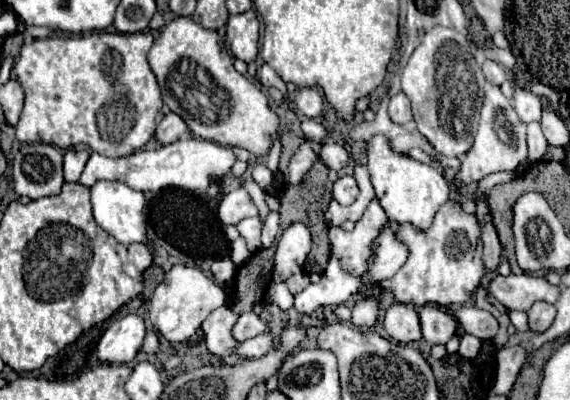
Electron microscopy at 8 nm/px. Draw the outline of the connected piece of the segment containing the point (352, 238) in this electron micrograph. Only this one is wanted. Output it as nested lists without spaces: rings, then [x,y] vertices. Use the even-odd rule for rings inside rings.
[[[371,200],[363,218],[355,224],[353,232],[345,232],[341,228],[329,230],[329,244],[333,256],[341,262],[343,270],[351,276],[365,276],[367,274],[367,262],[373,254],[375,240],[381,234],[381,230],[387,226],[389,218],[385,210],[381,208],[379,200]]]

